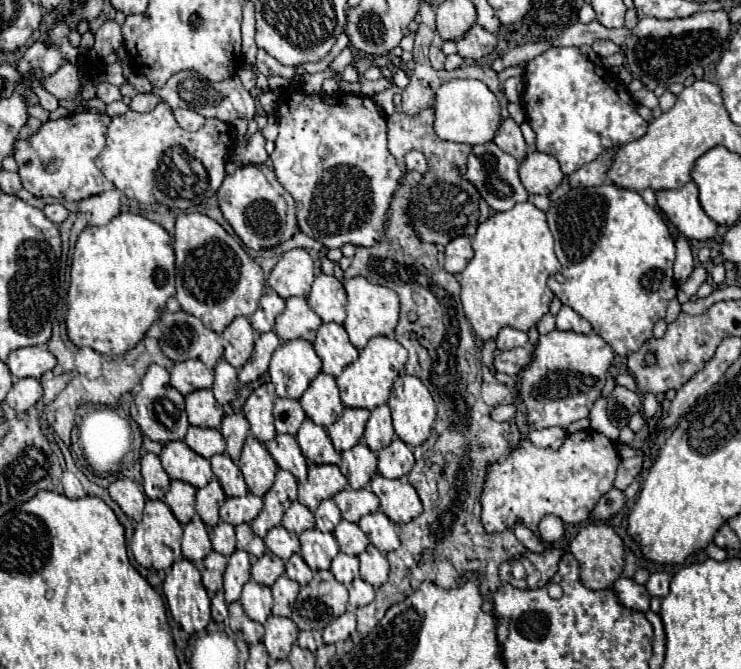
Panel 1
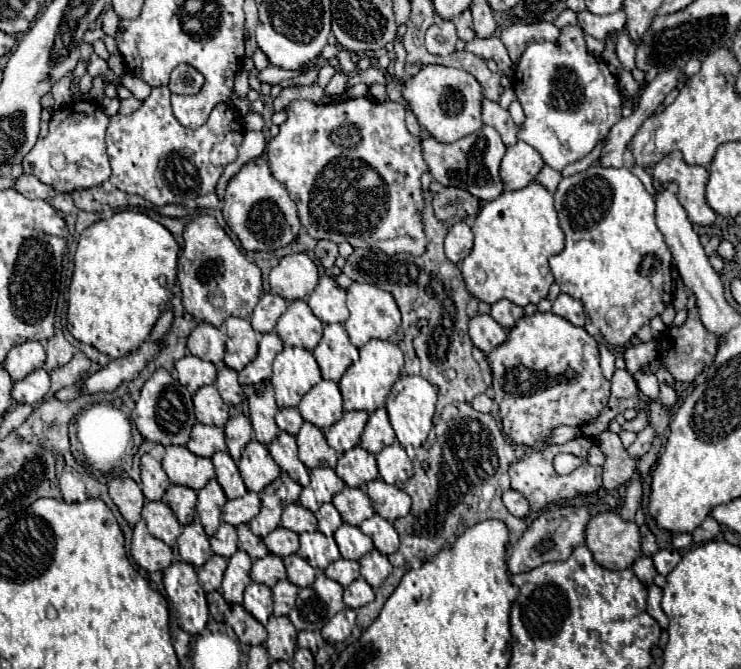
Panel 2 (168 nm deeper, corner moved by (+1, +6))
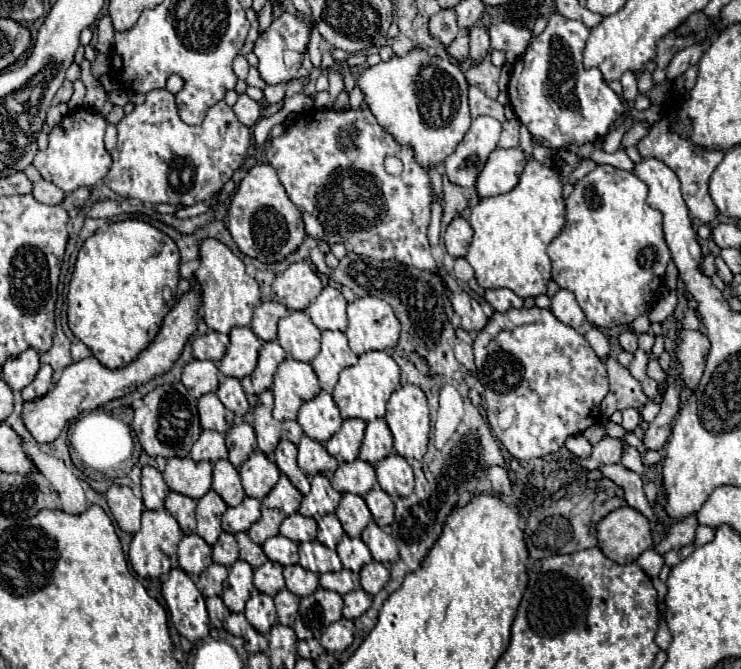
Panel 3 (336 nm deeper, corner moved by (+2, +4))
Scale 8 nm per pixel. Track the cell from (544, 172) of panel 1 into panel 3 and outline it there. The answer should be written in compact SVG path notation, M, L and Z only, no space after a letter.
M496 148L476 178L476 194L480 198L506 194L518 184L518 176L526 166L526 154L520 148Z

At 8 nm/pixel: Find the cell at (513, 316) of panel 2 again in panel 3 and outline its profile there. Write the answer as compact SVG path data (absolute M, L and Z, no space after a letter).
M494 288L494 290L486 290L484 294L486 302L498 310L498 312L506 312L510 308L522 308L522 298L518 294L514 294L508 288Z

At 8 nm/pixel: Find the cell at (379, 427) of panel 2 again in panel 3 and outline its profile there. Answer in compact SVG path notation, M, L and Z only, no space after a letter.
M376 418L366 424L366 436L362 440L360 448L360 460L368 464L376 464L382 458L394 454L392 448L392 432L388 430L388 424L384 418Z

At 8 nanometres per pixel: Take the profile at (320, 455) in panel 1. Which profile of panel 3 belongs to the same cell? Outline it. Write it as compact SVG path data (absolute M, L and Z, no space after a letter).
M302 436L300 444L298 444L298 466L302 468L302 472L306 472L308 476L316 476L316 474L322 474L326 478L330 478L336 470L336 460L326 452L326 448L308 438L308 436Z

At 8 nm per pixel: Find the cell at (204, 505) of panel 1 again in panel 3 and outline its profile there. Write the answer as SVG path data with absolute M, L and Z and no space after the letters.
M210 490L208 494L204 494L200 500L198 500L198 506L196 506L196 518L198 518L198 530L196 534L208 544L208 546L214 546L222 528L220 528L220 518L222 514L226 512L226 502L214 492Z

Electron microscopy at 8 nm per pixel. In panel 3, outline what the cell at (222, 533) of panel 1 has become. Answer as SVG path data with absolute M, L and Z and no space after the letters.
M222 532L218 542L212 546L212 560L222 566L232 566L238 560L238 542L234 534Z

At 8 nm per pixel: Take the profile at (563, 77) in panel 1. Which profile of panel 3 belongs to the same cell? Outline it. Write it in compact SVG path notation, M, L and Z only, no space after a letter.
M552 14L546 30L534 38L512 68L508 82L510 104L532 138L542 138L544 146L560 148L572 142L582 144L604 138L610 124L626 112L622 98L604 82L602 74L596 68L586 70L582 66L588 36L590 30L580 20Z

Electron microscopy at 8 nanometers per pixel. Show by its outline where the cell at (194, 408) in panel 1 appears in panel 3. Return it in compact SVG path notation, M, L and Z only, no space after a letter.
M206 394L198 400L198 414L200 424L206 430L216 430L226 434L234 426L234 412L224 408L216 394Z

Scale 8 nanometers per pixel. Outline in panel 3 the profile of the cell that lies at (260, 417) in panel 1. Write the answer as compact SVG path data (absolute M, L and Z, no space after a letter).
M266 390L258 396L254 408L254 430L258 438L258 450L264 454L272 454L276 444L280 442L280 424L272 416L272 404L274 396L270 390Z

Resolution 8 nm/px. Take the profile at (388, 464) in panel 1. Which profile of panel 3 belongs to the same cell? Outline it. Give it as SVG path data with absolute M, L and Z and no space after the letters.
M398 454L380 460L376 464L376 474L380 488L394 498L406 498L414 490L412 466Z

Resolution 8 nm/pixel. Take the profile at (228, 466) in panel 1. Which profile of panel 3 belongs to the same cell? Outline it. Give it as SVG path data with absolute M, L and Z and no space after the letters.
M218 460L214 466L214 482L212 490L228 504L228 506L238 506L244 500L244 488L240 484L238 470L228 462L228 460Z

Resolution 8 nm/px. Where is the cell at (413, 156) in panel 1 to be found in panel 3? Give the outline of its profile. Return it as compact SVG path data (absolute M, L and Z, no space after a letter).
M478 116L458 144L456 152L444 160L444 172L450 182L474 188L474 180L482 170L488 154L496 148L502 124L492 116Z

